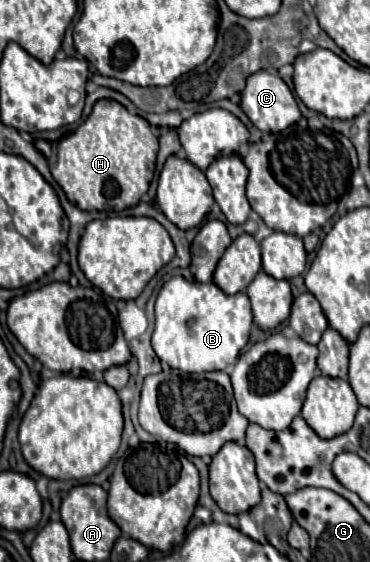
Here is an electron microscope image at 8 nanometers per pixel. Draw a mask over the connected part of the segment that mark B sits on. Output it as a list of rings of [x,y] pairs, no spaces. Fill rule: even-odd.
[[[182,276],[168,280],[156,298],[156,326],[152,348],[162,362],[186,374],[228,370],[246,346],[252,328],[252,310],[246,294],[226,296],[216,284],[188,282]],[[194,320],[190,326],[188,322]]]

